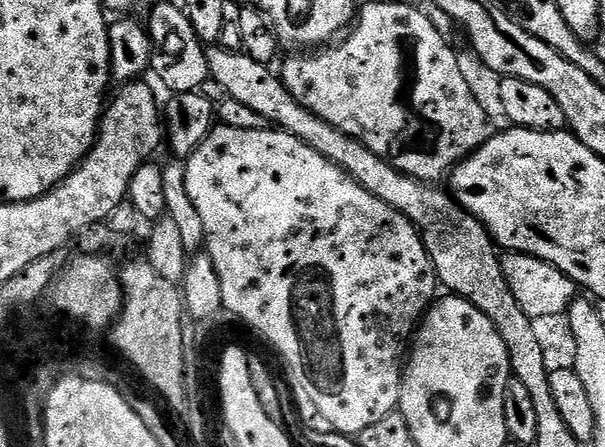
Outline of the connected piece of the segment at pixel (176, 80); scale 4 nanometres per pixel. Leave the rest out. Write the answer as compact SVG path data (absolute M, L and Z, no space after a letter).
M162 2L153 8L150 20L146 22L146 28L153 46L151 73L156 74L157 78L170 90L169 93L199 91L204 86L202 84L209 79L208 56L205 47L194 34L194 28L186 18L184 10L179 5Z

